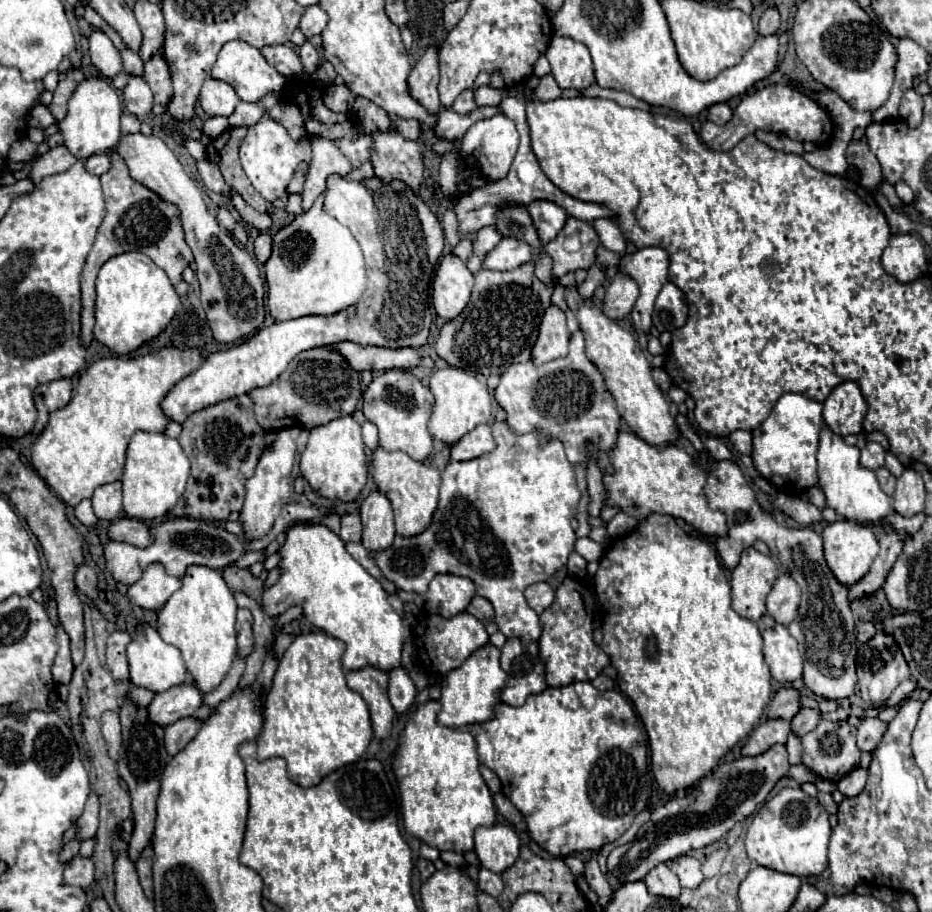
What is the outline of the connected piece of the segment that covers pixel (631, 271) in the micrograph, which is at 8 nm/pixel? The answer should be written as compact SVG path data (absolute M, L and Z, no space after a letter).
M645 247L633 255L625 255L619 265L641 287L641 295L631 311L633 325L635 325L635 329L649 333L651 313L653 313L657 293L667 283L669 255L661 247Z

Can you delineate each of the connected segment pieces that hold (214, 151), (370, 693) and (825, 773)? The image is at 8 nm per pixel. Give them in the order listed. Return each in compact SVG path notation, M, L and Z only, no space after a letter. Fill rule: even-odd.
M237 127L237 129L227 129L221 137L213 139L207 147L207 159L211 163L215 163L225 181L239 193L243 195L243 199L253 205L257 211L265 211L265 213L271 213L271 203L267 203L265 199L261 199L261 195L257 195L257 191L253 189L253 185L249 183L243 167L241 167L241 161L239 161L239 145L245 137L247 129L245 127Z
M365 667L361 671L347 673L347 685L353 691L357 691L369 707L373 733L377 739L389 737L393 717L395 717L395 711L387 697L387 683L389 683L389 675L373 667Z
M823 719L811 733L803 735L803 759L801 759L801 763L821 779L839 781L849 771L853 771L853 767L859 765L861 751L855 743L855 737L857 737L857 729L853 725L849 725L847 721L835 723L835 721Z

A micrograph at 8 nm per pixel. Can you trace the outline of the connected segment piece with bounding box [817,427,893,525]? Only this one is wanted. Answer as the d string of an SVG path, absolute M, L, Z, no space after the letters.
M827 427L821 431L819 439L817 475L819 487L825 493L827 507L835 509L835 513L841 515L843 519L859 525L873 525L883 523L893 513L893 499L881 491L875 473L859 465L859 449L845 445L843 439L829 431Z

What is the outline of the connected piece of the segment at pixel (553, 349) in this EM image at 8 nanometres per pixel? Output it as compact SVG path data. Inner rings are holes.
M549 307L545 311L541 327L539 327L539 337L533 347L533 363L543 365L547 361L559 359L567 355L567 345L569 345L569 331L565 323L565 313L559 307Z

